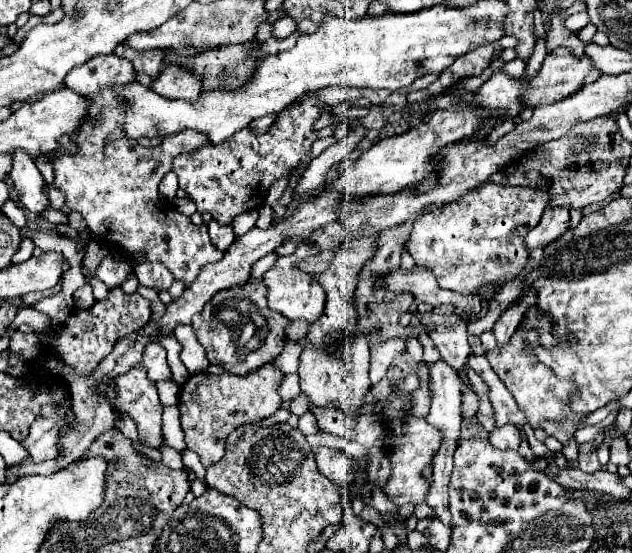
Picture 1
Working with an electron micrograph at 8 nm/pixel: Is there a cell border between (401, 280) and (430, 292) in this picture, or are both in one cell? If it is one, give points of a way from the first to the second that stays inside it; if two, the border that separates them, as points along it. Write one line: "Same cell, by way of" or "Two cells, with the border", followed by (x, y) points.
Same cell, by way of (416, 279)

